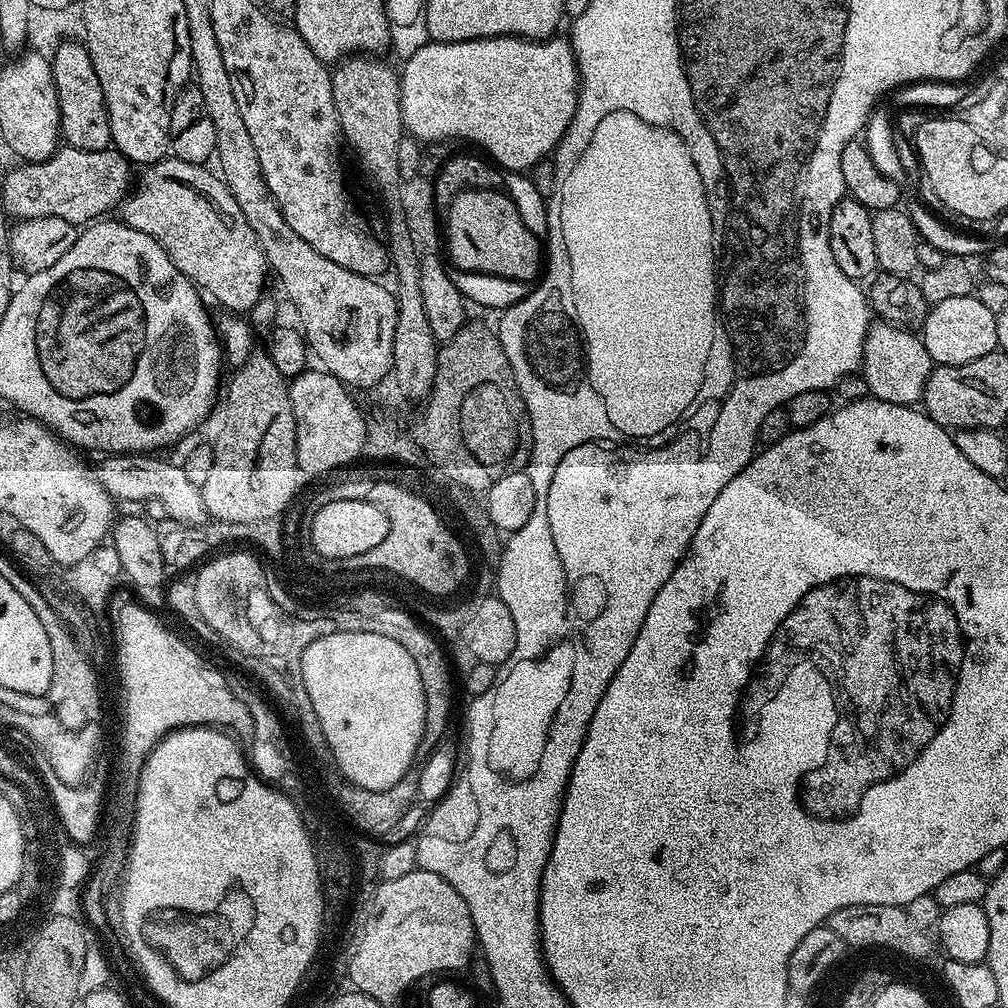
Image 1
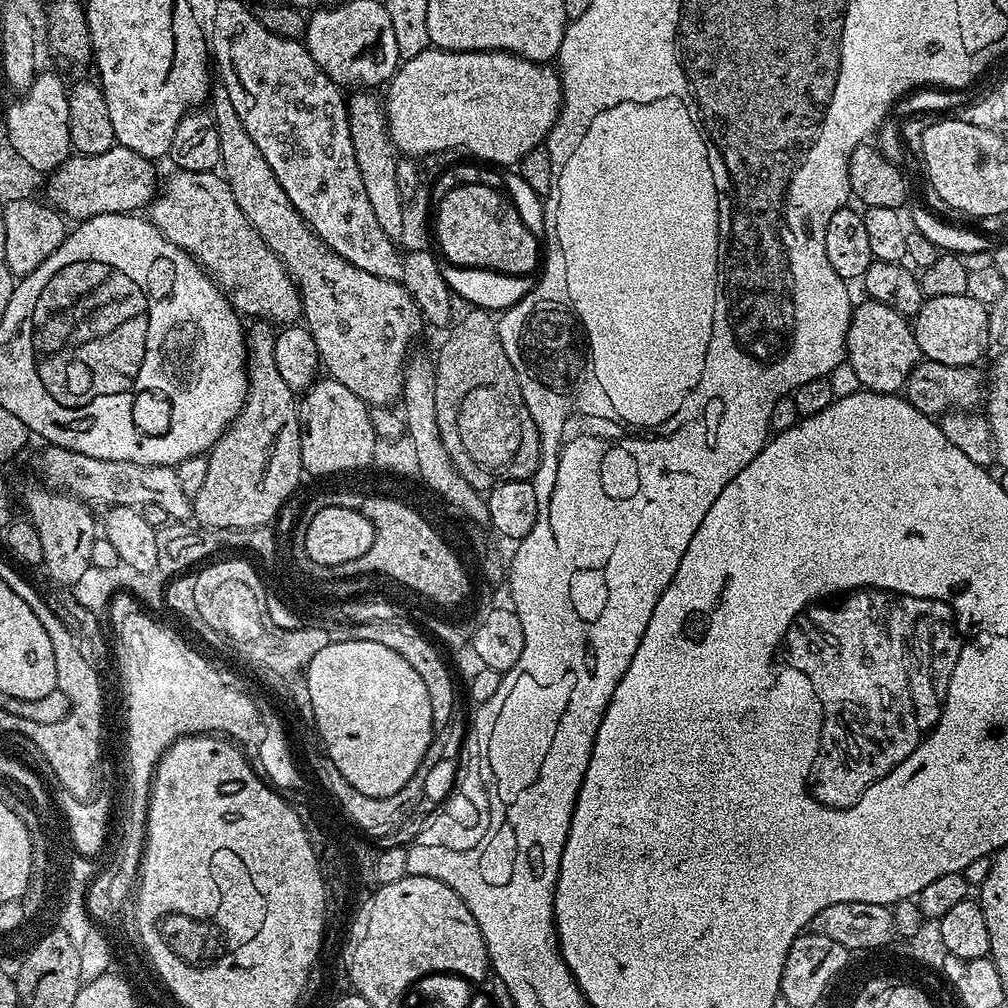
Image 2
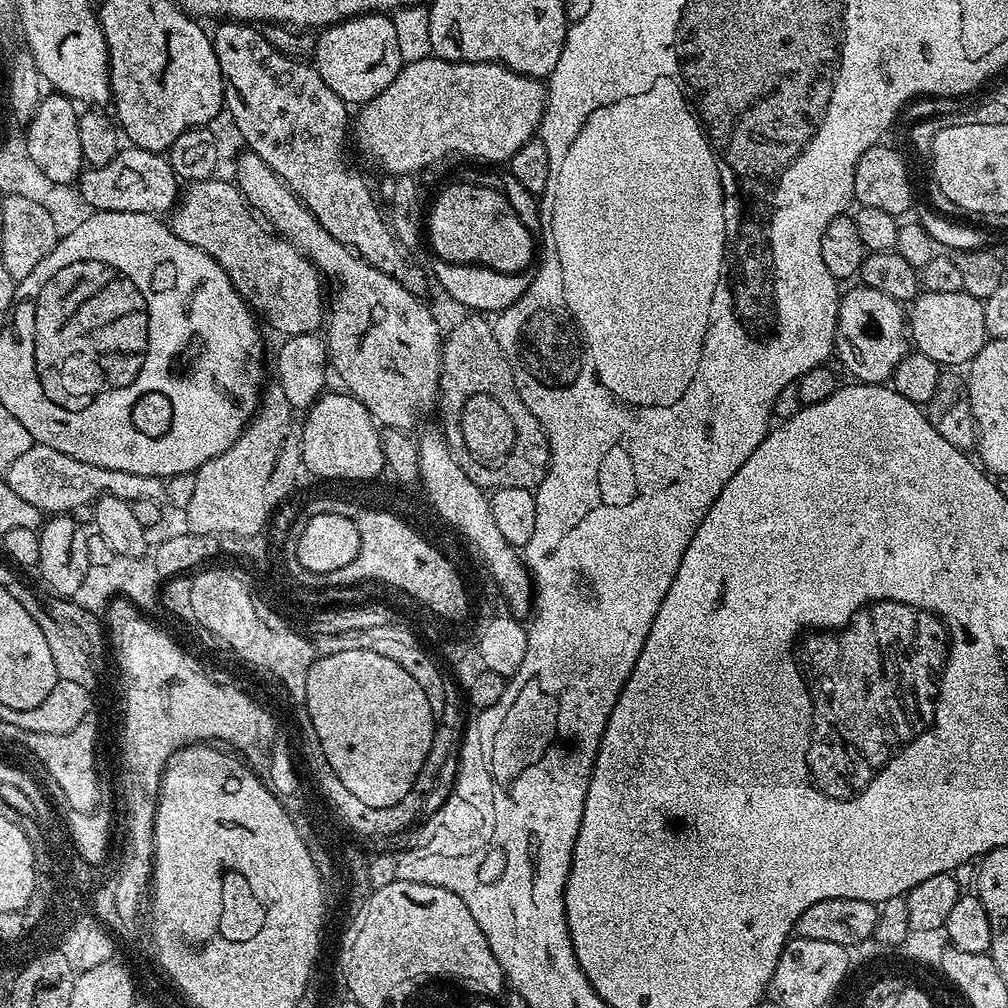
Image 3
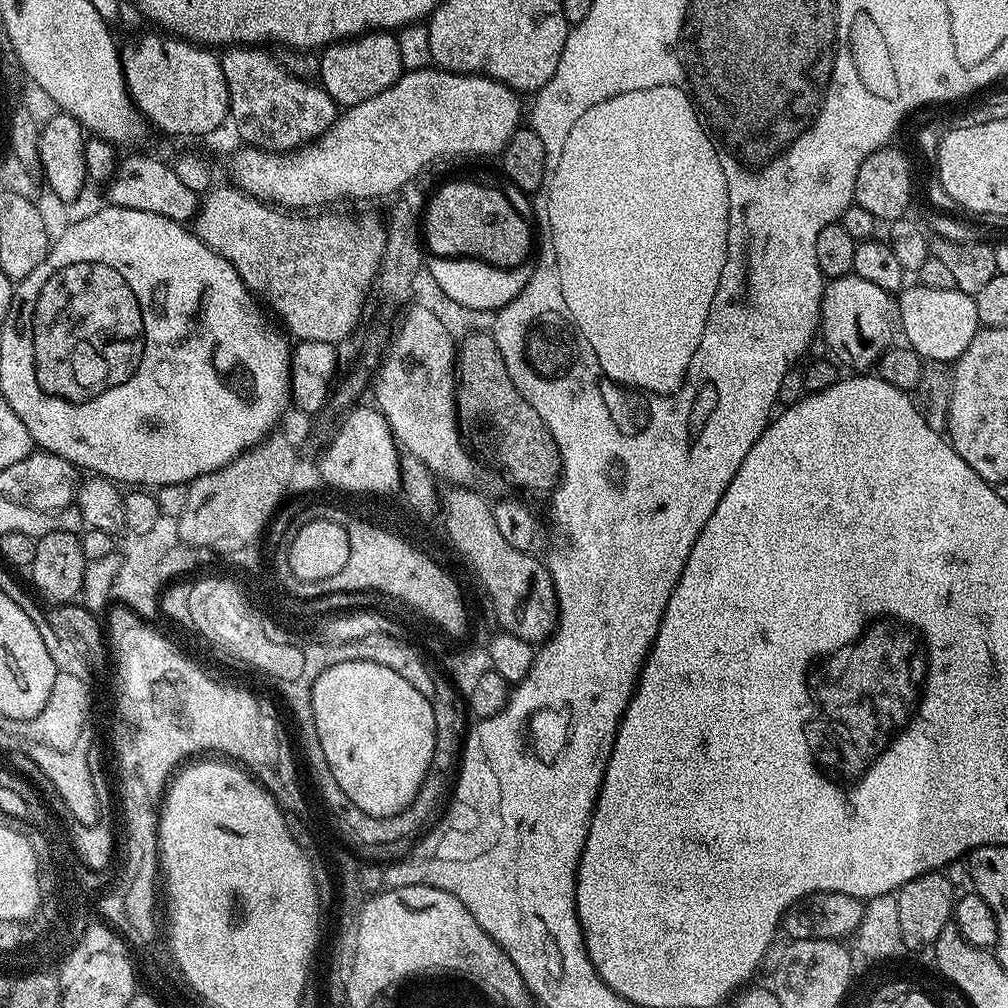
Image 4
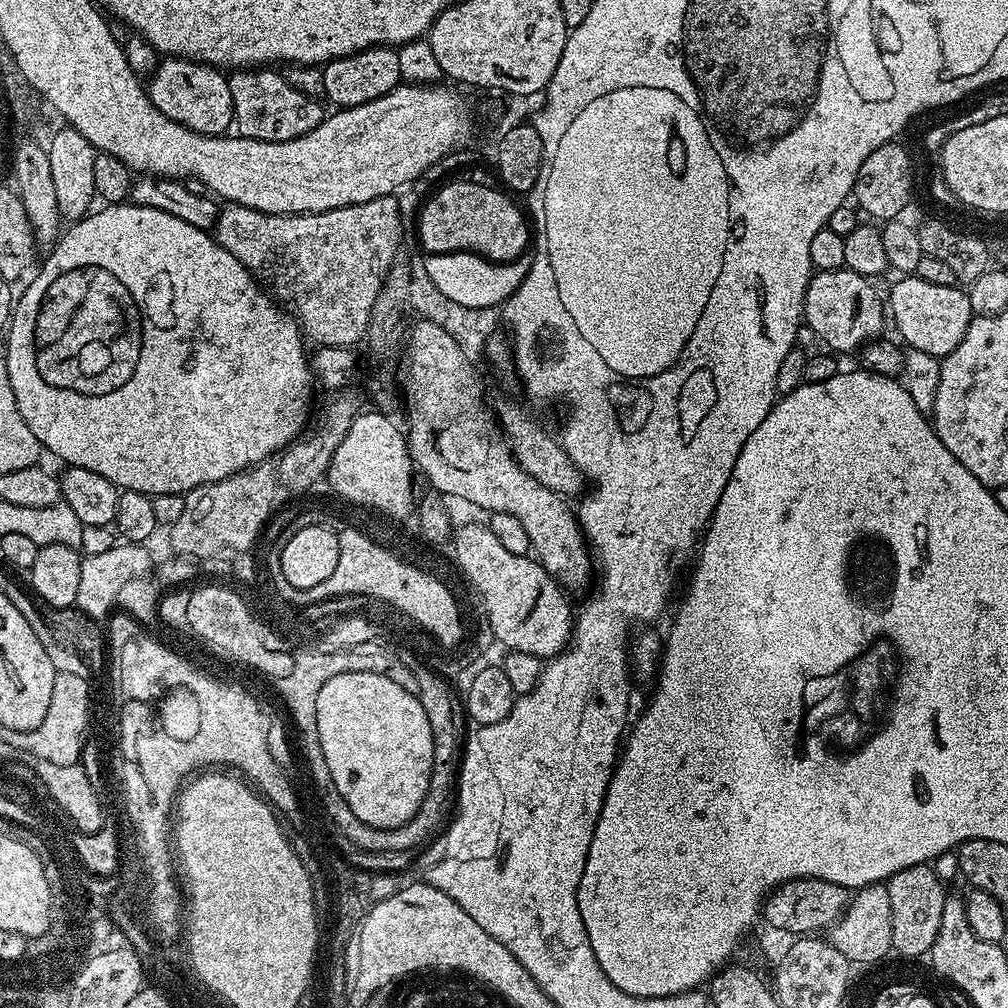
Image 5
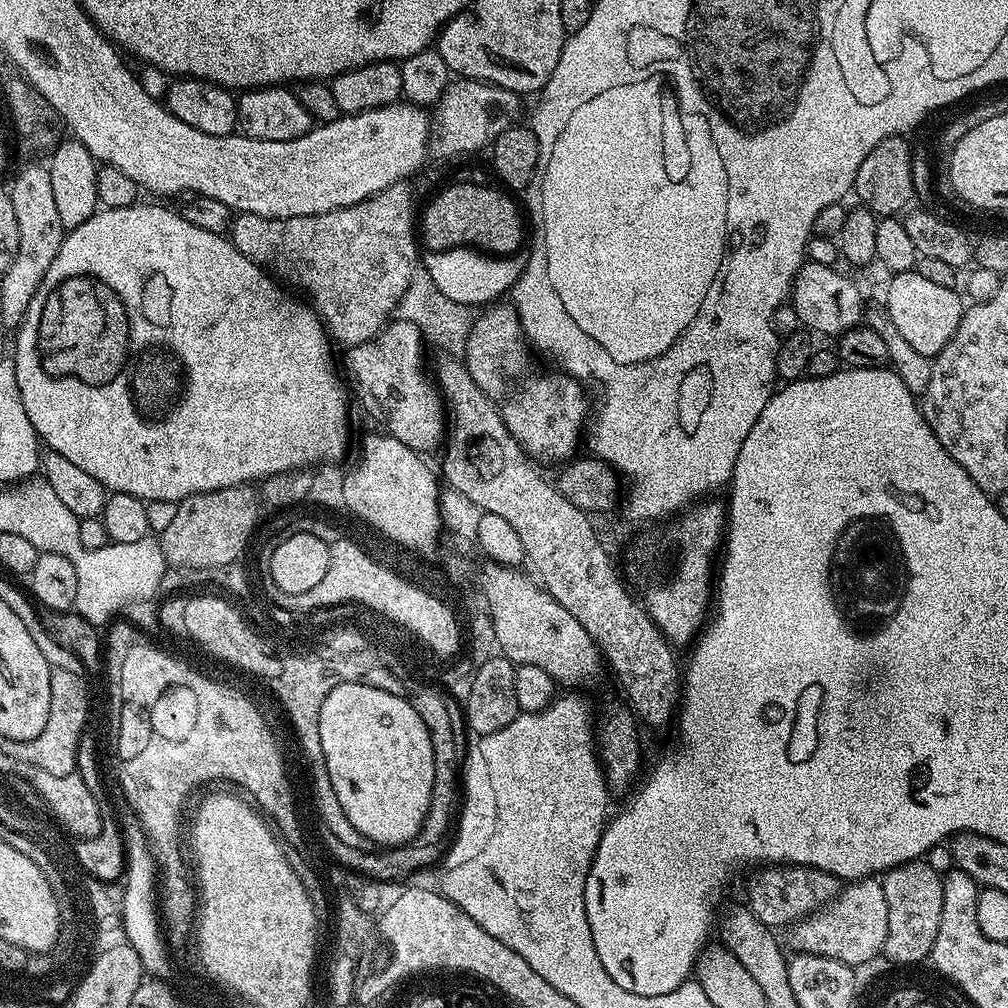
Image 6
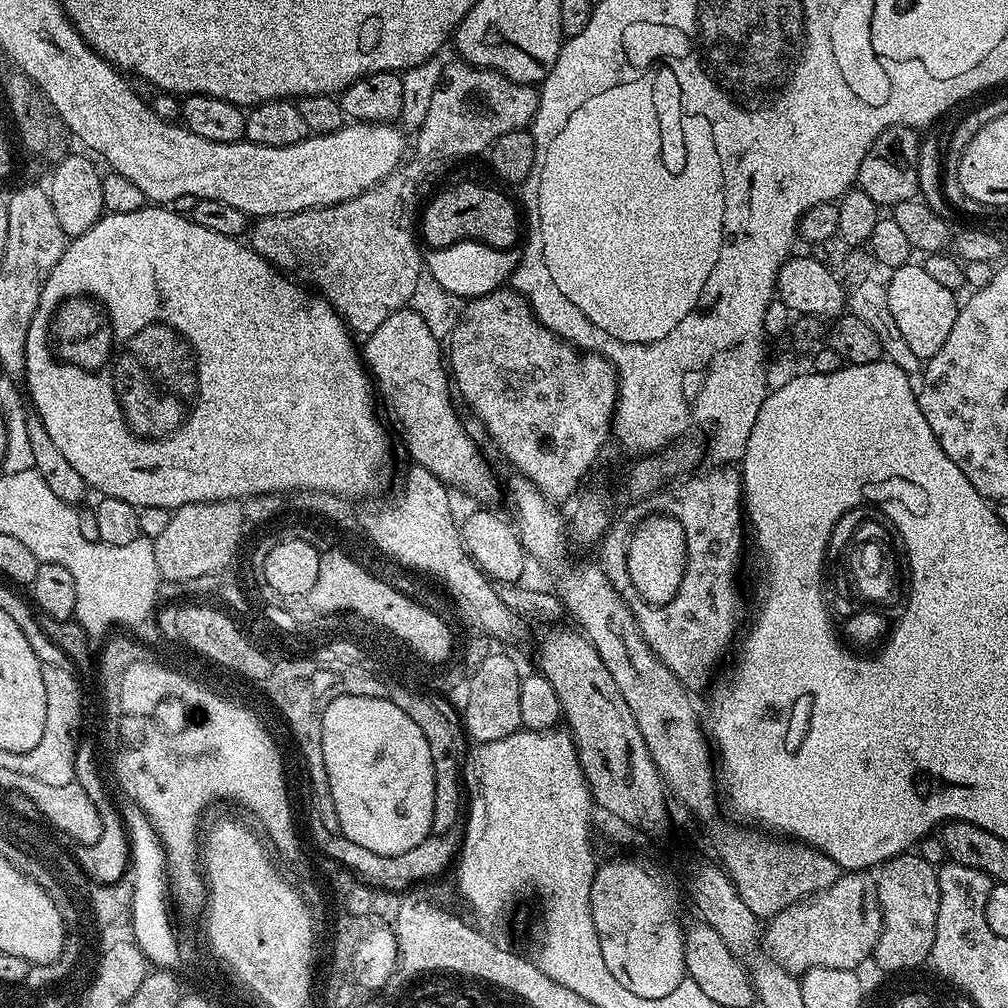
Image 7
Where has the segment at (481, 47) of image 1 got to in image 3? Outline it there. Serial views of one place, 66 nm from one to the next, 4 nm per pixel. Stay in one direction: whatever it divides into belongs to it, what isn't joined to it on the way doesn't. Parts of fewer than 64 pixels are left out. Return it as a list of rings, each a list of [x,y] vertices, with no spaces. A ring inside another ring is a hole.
[[[431,55],[418,62],[410,62],[400,69],[398,78],[378,94],[369,104],[363,105],[360,112],[354,116],[354,144],[360,147],[360,152],[364,156],[369,156],[378,167],[384,172],[392,172],[393,177],[416,174],[426,167],[440,162],[443,156],[448,156],[451,152],[457,152],[460,156],[473,156],[476,160],[502,160],[508,162],[514,153],[520,150],[524,143],[533,139],[537,135],[540,127],[540,119],[544,116],[544,101],[546,99],[546,88],[535,76],[523,76],[514,70],[510,70],[501,64],[487,64],[486,62],[454,62],[453,60],[439,60]]]

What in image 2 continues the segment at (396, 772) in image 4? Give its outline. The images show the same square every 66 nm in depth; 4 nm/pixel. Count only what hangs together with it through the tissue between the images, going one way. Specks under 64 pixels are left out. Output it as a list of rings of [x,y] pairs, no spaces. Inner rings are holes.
[[[334,641],[325,643],[318,654],[314,654],[306,673],[316,733],[337,774],[361,797],[386,798],[398,794],[414,777],[434,733],[430,694],[426,694],[425,683],[414,666],[410,666],[398,650],[382,646],[382,642]]]

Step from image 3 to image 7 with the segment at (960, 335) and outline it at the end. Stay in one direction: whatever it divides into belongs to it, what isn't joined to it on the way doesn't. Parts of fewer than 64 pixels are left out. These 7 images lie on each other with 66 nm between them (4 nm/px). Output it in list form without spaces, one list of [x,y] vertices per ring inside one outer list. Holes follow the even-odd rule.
[[[909,262],[892,269],[892,277],[888,283],[888,305],[898,330],[902,330],[902,338],[906,338],[906,343],[910,345],[910,350],[914,350],[914,354],[918,354],[922,362],[927,362],[931,356],[938,354],[938,350],[942,350],[942,342],[946,342],[950,329],[954,327],[958,296],[930,278],[930,274],[926,274],[919,263]]]

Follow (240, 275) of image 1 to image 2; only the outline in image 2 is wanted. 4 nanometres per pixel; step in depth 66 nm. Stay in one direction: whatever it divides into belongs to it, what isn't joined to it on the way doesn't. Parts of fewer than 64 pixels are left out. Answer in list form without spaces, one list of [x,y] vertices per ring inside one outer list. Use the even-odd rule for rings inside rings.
[[[215,171],[209,172],[172,172],[168,181],[163,181],[162,191],[150,205],[152,225],[174,246],[178,246],[187,256],[191,256],[224,291],[233,308],[244,318],[263,318],[271,320],[273,325],[288,326],[299,321],[302,316],[300,290],[296,287],[292,276],[284,268],[284,263],[268,249],[268,244],[254,230],[252,223],[242,214],[238,202],[234,202],[234,194],[230,194],[230,186],[223,175]]]

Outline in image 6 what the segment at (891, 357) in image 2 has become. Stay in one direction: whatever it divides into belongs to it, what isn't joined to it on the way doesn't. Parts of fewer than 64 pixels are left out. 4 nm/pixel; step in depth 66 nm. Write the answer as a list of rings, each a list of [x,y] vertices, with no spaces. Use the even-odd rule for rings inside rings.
[[[806,262],[800,267],[792,283],[790,304],[800,315],[799,322],[805,329],[822,333],[825,338],[839,338],[861,323],[866,312],[866,300],[860,297],[860,288],[848,276],[839,272],[839,267]]]

